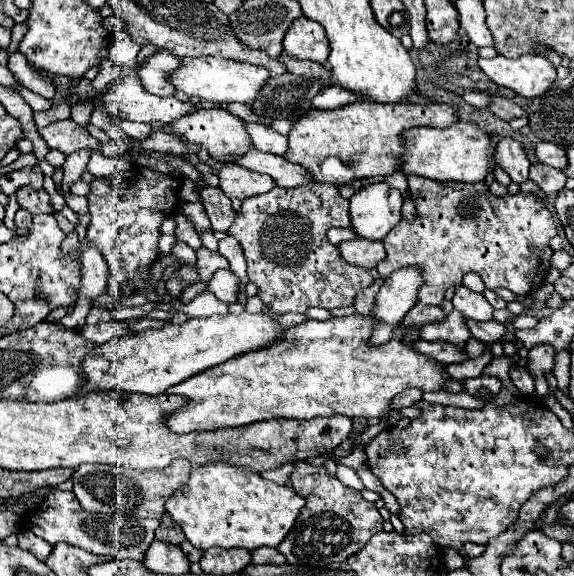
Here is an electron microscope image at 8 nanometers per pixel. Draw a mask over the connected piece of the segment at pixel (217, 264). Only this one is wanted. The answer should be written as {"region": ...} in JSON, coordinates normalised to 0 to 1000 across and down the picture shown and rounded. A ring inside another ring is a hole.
{"region":[[[352,429],[341,436],[341,443],[345,443],[341,467],[345,467],[352,488],[362,488],[380,467],[397,467],[397,453],[383,439],[373,439],[373,436]]]}

